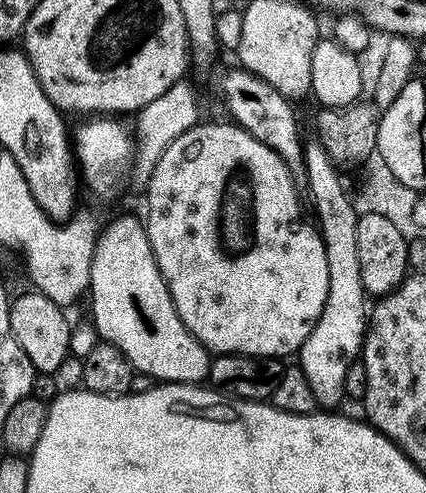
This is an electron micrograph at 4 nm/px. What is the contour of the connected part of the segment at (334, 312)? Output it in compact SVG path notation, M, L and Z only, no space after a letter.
M316 141L305 143L305 178L309 183L309 195L313 198L313 211L317 214L315 226L321 232L321 240L327 253L327 301L315 329L303 341L299 352L299 365L307 373L311 393L315 393L318 404L325 409L333 409L340 399L346 398L345 378L347 369L358 362L361 349L365 345L367 326L367 296L363 289L363 273L359 273L359 248L355 246L358 204L354 196L349 196L345 183L341 180L338 164Z

